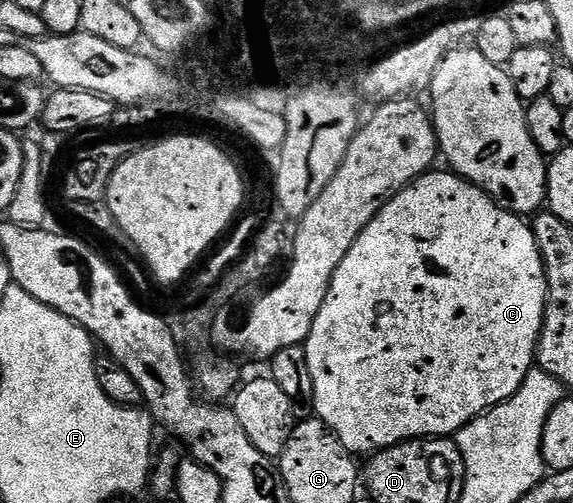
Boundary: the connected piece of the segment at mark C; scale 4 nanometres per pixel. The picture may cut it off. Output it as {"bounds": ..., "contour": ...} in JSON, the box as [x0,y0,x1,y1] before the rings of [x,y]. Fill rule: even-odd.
{"bounds":[304,170,549,454],"contour":[[[430,170],[412,180],[406,188],[386,200],[385,205],[371,218],[371,222],[355,238],[347,258],[339,262],[339,270],[329,283],[327,298],[315,314],[311,334],[304,342],[307,354],[307,370],[311,370],[313,387],[312,411],[339,438],[339,442],[351,454],[381,452],[401,444],[404,440],[418,438],[449,438],[469,420],[511,398],[519,390],[523,378],[535,367],[537,339],[545,321],[545,303],[549,287],[545,277],[545,263],[537,245],[532,227],[515,212],[502,208],[469,180],[464,180],[452,170]]]}

